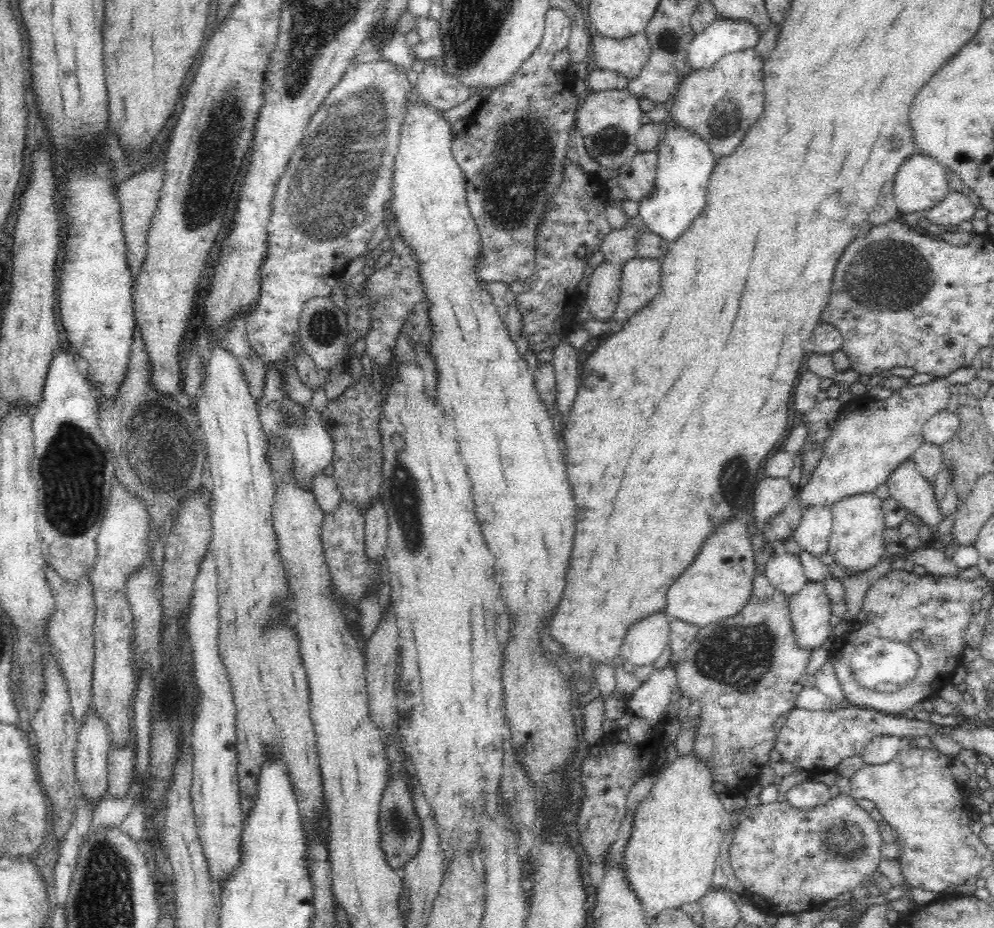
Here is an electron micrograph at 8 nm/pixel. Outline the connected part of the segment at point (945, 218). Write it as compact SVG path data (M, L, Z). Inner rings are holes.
M949 191L936 206L920 212L921 217L926 217L932 224L955 229L958 224L970 221L977 207L970 201L968 195L961 192Z

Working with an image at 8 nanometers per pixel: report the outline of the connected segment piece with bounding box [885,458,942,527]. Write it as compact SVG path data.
M912 458L902 462L890 474L885 484L889 489L889 497L904 506L906 511L918 516L924 524L932 527L942 521L942 514L935 500L933 484L919 474Z

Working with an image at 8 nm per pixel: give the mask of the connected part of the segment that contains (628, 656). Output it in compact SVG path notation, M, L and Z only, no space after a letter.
M664 611L635 622L623 638L621 657L633 667L654 664L668 646L668 624Z

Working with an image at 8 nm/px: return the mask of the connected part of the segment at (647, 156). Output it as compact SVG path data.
M640 150L619 168L617 187L625 197L638 202L650 194L656 178L657 160L656 150Z

